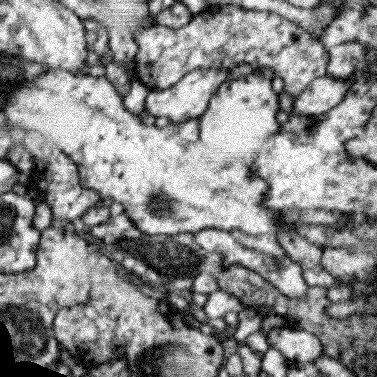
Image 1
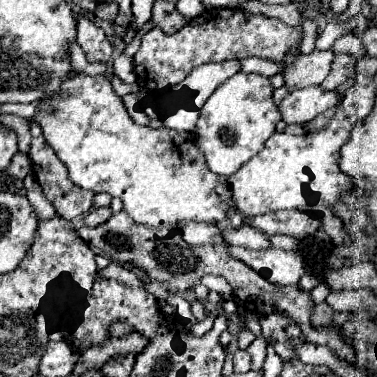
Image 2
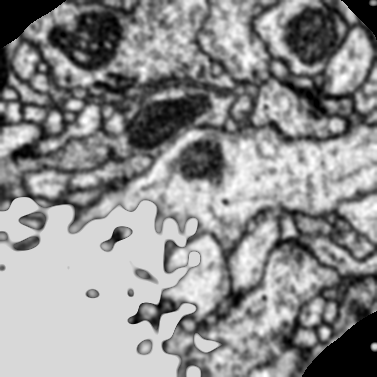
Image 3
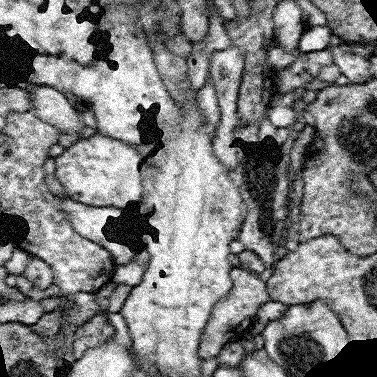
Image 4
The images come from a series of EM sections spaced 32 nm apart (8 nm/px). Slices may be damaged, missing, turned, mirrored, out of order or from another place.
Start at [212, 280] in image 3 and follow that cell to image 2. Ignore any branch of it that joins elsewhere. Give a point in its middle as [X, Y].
[237, 120]

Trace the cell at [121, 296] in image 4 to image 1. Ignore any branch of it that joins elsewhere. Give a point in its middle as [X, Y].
[115, 74]

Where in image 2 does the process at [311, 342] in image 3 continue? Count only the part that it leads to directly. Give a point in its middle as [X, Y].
[189, 5]

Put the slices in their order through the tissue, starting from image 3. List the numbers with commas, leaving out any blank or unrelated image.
3, 1, 4, 2

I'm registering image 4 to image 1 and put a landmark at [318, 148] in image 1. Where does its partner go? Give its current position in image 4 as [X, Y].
[99, 87]

